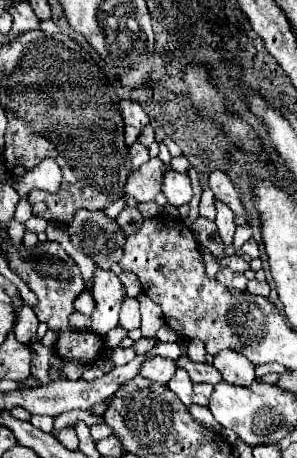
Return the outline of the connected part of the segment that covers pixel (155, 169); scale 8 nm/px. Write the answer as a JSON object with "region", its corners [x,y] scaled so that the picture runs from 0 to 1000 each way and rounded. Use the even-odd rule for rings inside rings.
{"region":[[[512,345],[478,367],[451,371],[424,397],[424,424],[458,441],[512,441],[525,424],[545,419],[552,393],[552,354],[539,345]]]}

